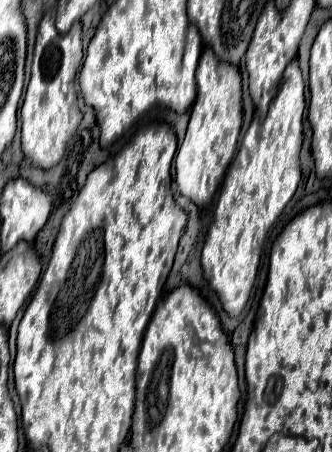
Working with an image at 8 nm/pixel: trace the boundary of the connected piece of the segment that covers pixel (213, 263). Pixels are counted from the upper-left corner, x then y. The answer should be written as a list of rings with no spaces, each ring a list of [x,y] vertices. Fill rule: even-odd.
[[[295,61],[285,69],[283,85],[269,107],[267,119],[261,125],[259,143],[255,151],[249,155],[239,153],[239,157],[229,165],[223,189],[215,205],[215,217],[205,239],[201,265],[205,279],[209,281],[211,289],[219,295],[223,309],[231,317],[239,317],[243,313],[259,271],[265,235],[275,223],[275,219],[281,215],[285,205],[291,201],[301,181],[299,151],[303,143],[303,89],[305,83],[301,77],[301,69]],[[241,157],[247,157],[247,161]]]

